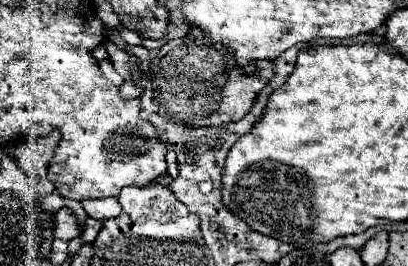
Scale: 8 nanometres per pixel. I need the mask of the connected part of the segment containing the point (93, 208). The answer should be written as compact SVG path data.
M104 197L104 199L86 199L82 201L88 217L92 219L100 219L100 221L106 221L106 219L112 219L112 217L118 217L120 215L120 203L116 197Z

